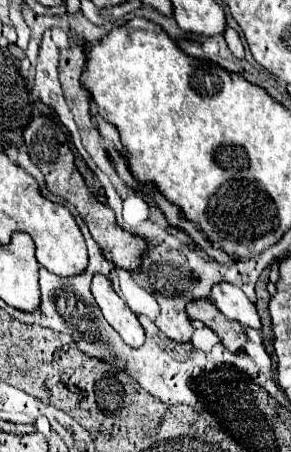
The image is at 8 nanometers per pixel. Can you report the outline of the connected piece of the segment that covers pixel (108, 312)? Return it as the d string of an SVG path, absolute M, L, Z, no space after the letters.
M101 273L93 277L91 283L93 297L103 311L103 317L109 325L123 337L123 341L131 347L141 347L145 341L145 331L137 319L137 315L127 307L127 303L113 291L109 279Z

